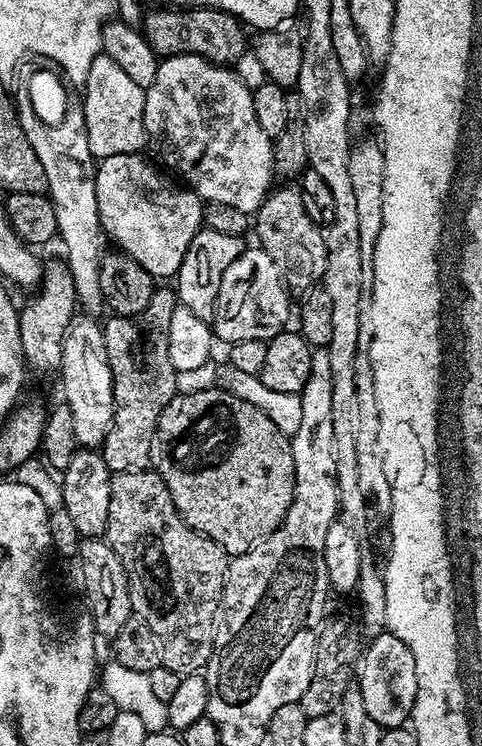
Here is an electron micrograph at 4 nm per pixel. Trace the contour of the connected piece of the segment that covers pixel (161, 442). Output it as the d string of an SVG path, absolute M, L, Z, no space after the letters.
M218 386L211 387L200 388L197 392L181 391L173 396L172 401L162 410L162 414L158 418L156 439L154 441L155 447L158 449L158 456L160 452L158 471L170 490L170 498L178 510L178 514L185 522L195 532L201 532L203 536L210 538L218 546L222 546L225 553L239 554L248 552L255 544L261 544L282 523L290 510L290 502L294 498L294 482L296 481L294 478L292 442L286 434L282 434L282 430L278 430L278 426L274 426L274 422L270 422L270 418L266 418L266 414L262 414L262 410L258 410L258 406L254 406L250 402L242 402L242 398L234 398L234 394L224 392Z

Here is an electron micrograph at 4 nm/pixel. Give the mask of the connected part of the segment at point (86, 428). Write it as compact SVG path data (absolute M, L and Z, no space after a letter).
M85 312L72 315L63 340L63 362L58 374L62 378L63 401L72 410L77 445L83 449L95 450L103 447L106 434L112 428L116 403L104 331L95 317Z

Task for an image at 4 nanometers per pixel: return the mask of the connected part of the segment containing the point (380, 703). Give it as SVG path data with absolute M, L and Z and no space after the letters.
M387 630L371 637L367 644L363 649L364 657L360 656L358 660L358 676L360 672L358 683L366 711L384 730L407 725L418 690L414 654L410 654L410 646L406 646L402 638L398 638L393 632Z

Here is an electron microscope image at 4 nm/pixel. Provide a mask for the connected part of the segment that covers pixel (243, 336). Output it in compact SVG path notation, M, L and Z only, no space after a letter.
M259 246L245 247L244 252L237 260L230 262L230 270L222 274L222 286L218 290L218 302L216 303L216 316L210 321L212 331L217 341L225 340L225 345L231 346L238 342L250 342L251 340L270 341L285 331L288 320L288 296L283 275L278 265Z

